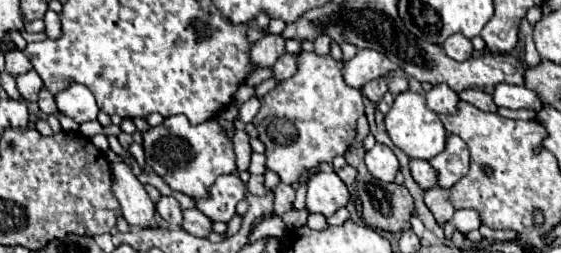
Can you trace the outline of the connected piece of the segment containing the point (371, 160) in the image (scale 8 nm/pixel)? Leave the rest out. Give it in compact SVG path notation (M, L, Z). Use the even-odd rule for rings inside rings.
M379 142L371 150L367 150L365 166L371 172L371 176L381 182L393 182L395 174L399 170L397 156L391 152L391 148L387 148L385 144L379 144Z

